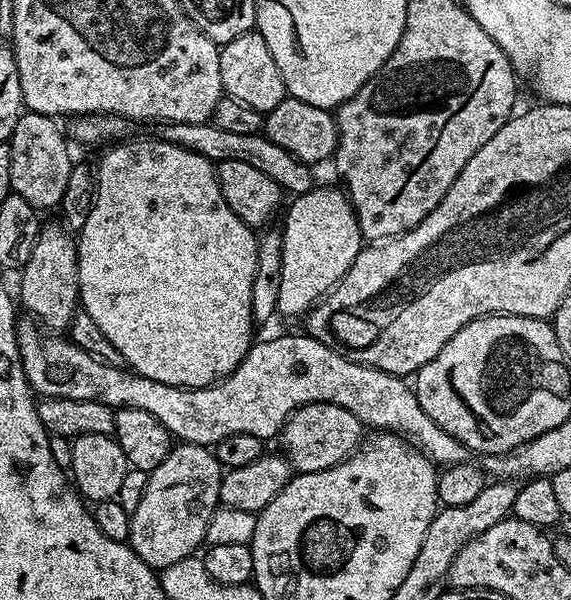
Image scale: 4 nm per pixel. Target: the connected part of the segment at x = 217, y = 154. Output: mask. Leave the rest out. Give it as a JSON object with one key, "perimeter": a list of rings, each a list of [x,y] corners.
{"perimeter":[[[166,122],[159,127],[158,134],[165,142],[173,142],[190,152],[198,152],[209,158],[214,164],[219,164],[222,160],[242,160],[245,164],[258,168],[258,172],[270,176],[270,180],[274,180],[280,185],[281,191],[288,193],[289,190],[289,195],[305,194],[314,189],[313,167],[307,162],[298,160],[298,156],[286,152],[286,148],[278,148],[278,144],[270,141],[268,135],[263,132],[238,136],[238,132],[226,132],[226,128],[218,128],[211,122],[202,124]]]}

